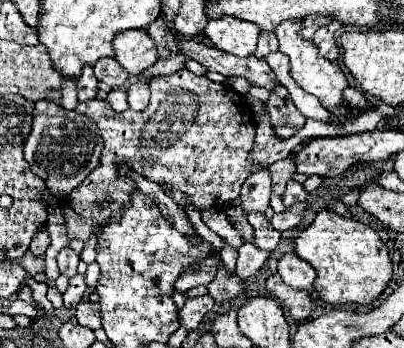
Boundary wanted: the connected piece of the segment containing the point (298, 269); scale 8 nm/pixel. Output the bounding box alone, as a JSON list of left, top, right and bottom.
[278,251,316,291]

